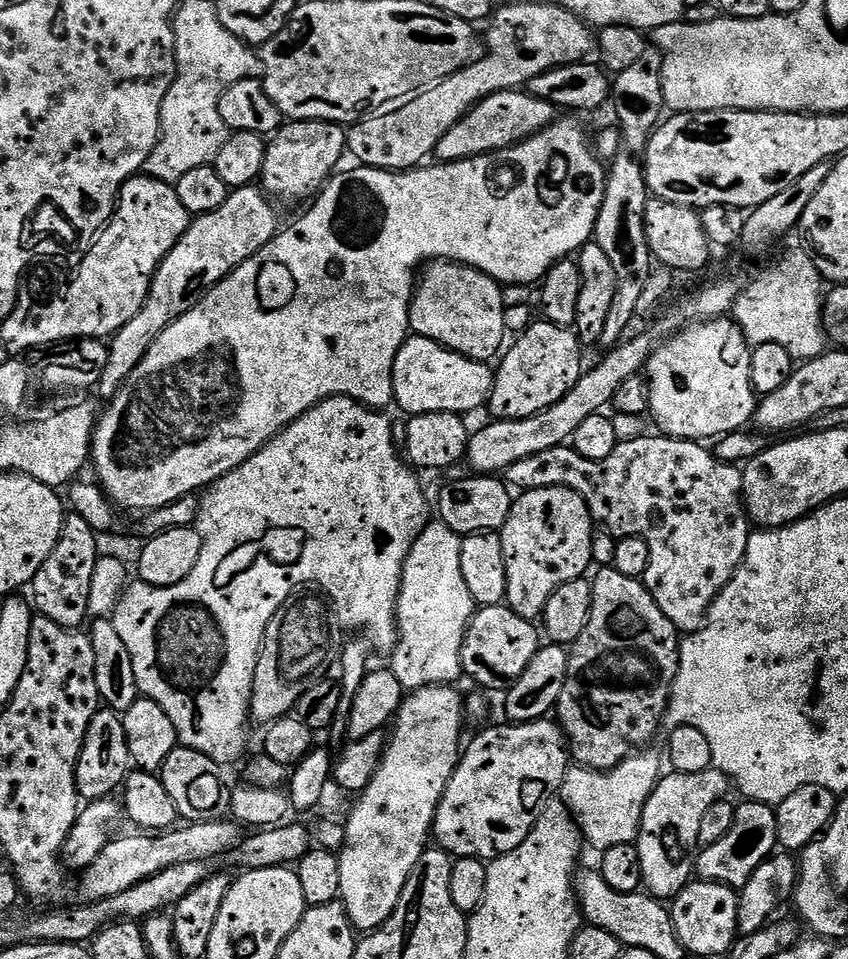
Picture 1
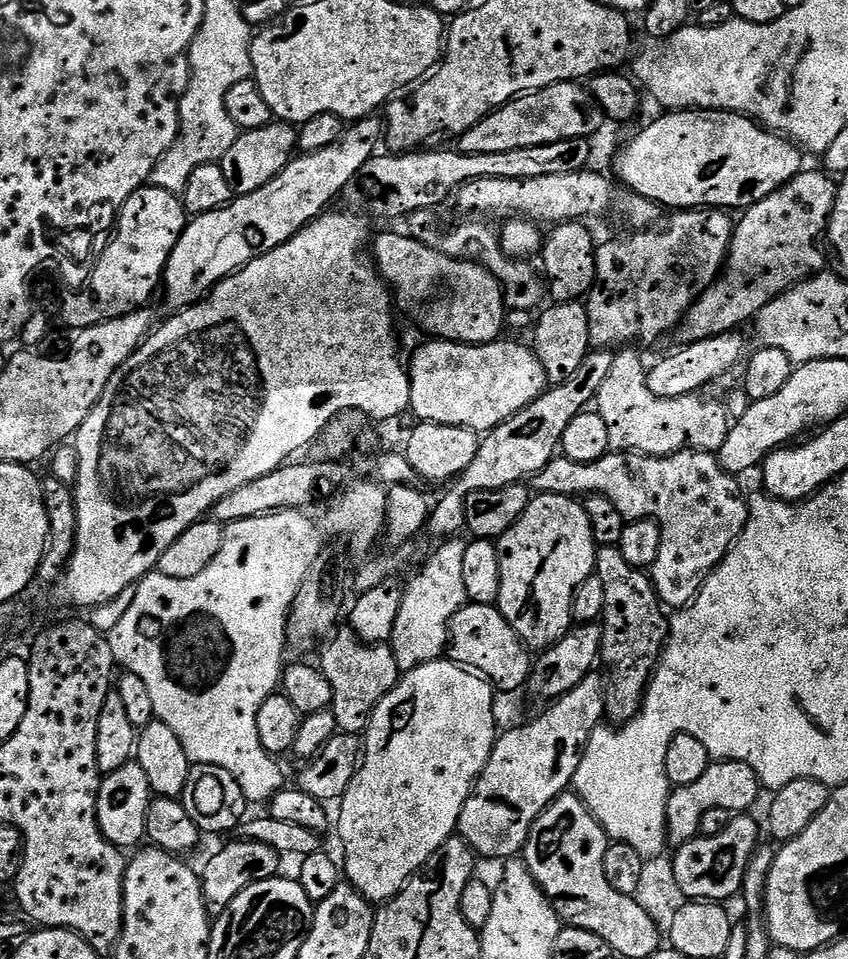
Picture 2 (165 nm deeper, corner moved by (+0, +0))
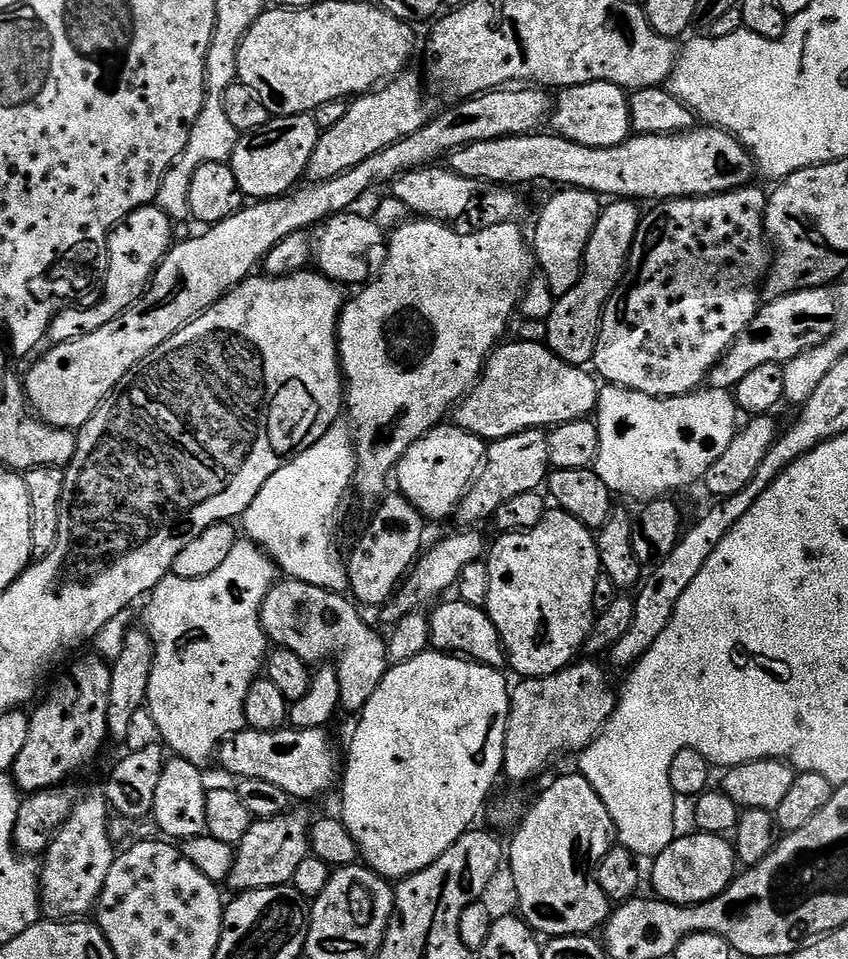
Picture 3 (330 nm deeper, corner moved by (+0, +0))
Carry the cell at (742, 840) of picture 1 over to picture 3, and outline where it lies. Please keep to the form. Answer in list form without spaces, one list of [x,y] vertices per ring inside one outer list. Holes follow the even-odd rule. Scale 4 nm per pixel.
[[[693,831],[692,836],[677,835],[666,850],[662,850],[651,861],[652,888],[659,899],[671,904],[705,904],[710,898],[725,892],[738,875],[736,849],[731,839],[705,832]]]

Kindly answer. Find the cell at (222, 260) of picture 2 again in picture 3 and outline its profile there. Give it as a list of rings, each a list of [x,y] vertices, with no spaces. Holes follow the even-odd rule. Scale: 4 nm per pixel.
[[[405,70],[387,81],[386,86],[379,90],[355,97],[348,105],[346,116],[335,126],[321,133],[318,146],[315,147],[308,163],[307,173],[315,181],[337,177],[338,174],[353,168],[359,162],[364,162],[372,154],[408,137],[428,123],[430,112],[424,109],[425,85],[422,83],[421,73],[419,76],[412,71]]]

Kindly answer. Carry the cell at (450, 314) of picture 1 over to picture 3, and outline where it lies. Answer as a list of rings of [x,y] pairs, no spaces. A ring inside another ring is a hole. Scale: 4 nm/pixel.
[[[349,210],[347,212],[339,212],[337,216],[329,216],[323,224],[319,225],[318,235],[314,240],[315,267],[323,276],[336,281],[341,286],[347,286],[347,284],[363,285],[370,276],[370,272],[368,273],[368,263],[376,255],[378,255],[377,257],[381,255],[382,249],[386,244],[386,232],[378,227],[372,218],[369,218],[367,215],[366,217],[359,216],[358,213],[359,211]]]

